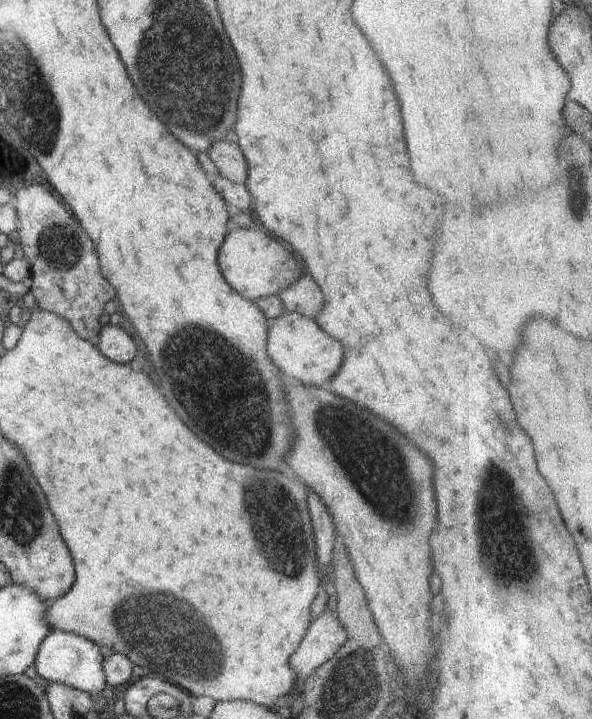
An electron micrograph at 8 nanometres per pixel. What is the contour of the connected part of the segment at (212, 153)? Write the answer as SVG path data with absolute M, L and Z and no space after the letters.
M230 139L218 140L210 146L208 156L219 170L219 174L232 182L245 184L248 166L242 156L238 144L232 144Z

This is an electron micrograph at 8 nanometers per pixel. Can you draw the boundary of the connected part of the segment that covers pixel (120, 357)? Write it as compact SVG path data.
M104 325L98 337L100 352L120 364L131 362L136 356L136 345L132 337L122 327L116 325Z

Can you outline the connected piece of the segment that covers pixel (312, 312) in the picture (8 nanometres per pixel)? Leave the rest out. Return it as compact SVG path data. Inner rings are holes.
M304 276L304 278L292 282L290 286L286 286L280 297L286 311L311 319L316 318L318 310L322 310L322 306L324 306L324 294L310 276Z

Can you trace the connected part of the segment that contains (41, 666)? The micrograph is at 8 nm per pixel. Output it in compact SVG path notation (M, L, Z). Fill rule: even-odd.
M50 631L46 638L42 638L42 644L38 646L38 654L34 658L34 668L41 682L60 682L70 688L82 690L90 696L100 696L106 686L106 676L102 670L102 654L100 647L88 638L80 634L70 634L70 632Z

